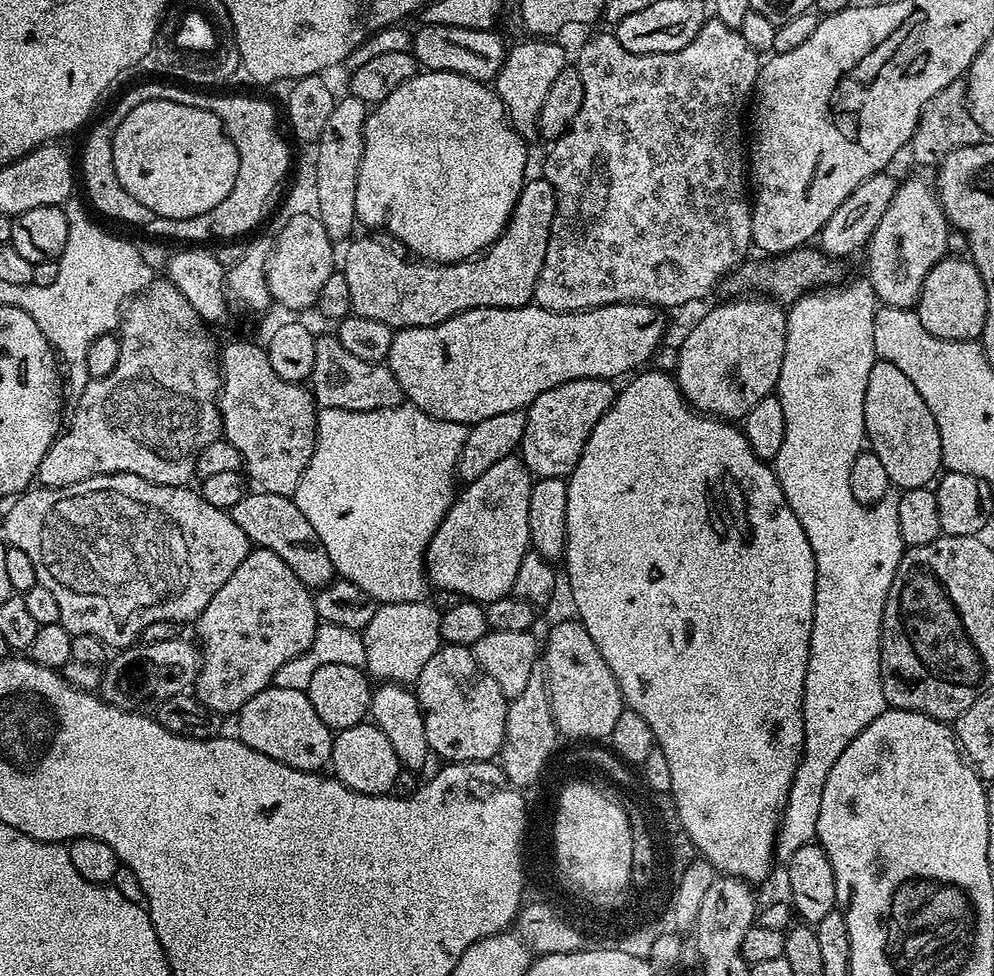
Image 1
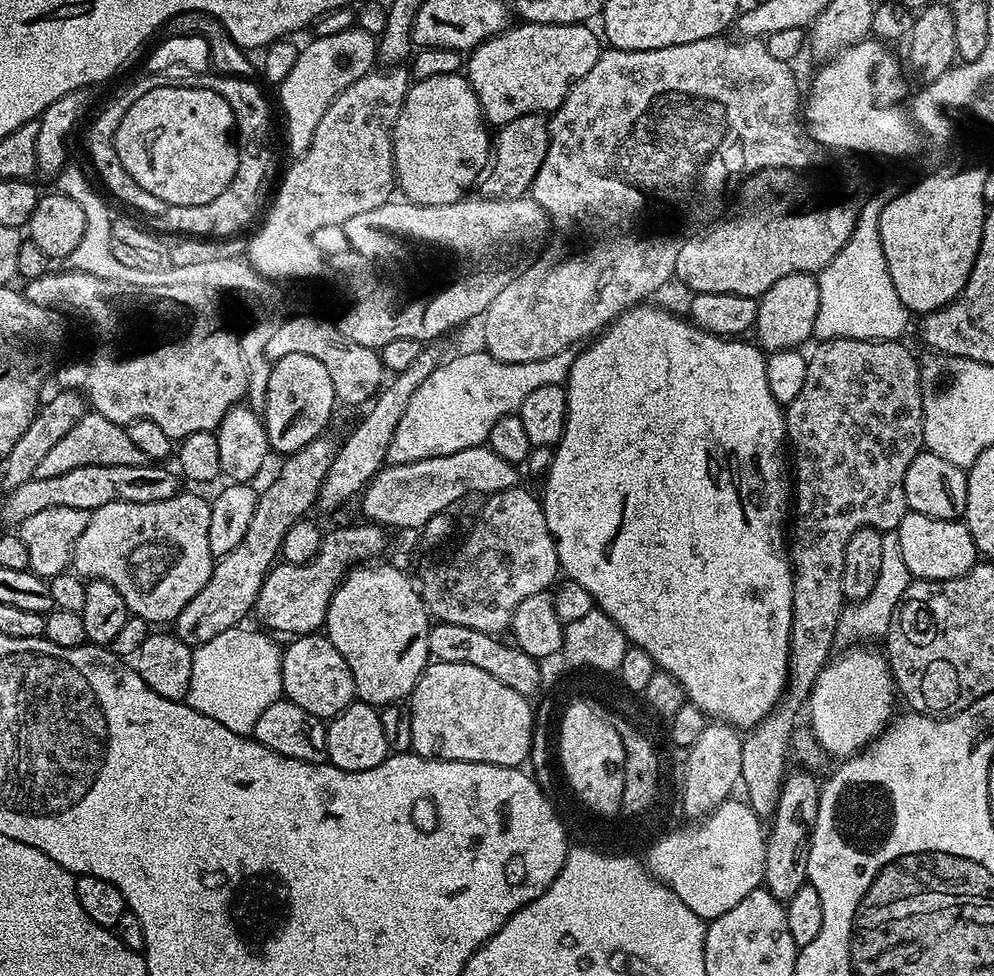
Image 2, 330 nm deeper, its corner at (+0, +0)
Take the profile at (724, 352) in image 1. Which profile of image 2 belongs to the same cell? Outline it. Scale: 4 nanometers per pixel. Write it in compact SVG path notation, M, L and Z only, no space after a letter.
M811 272L786 274L758 300L758 318L754 329L755 339L765 353L799 349L800 344L813 339L814 318L818 314L818 279Z

